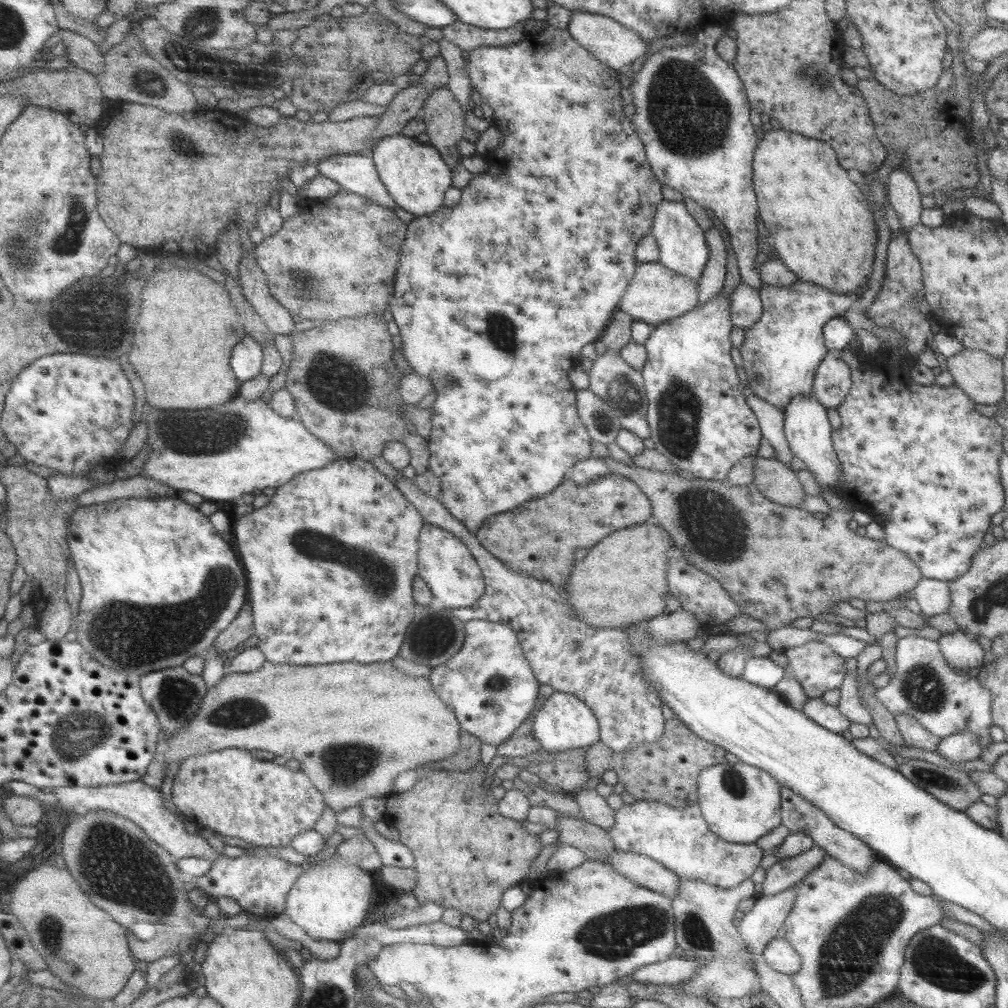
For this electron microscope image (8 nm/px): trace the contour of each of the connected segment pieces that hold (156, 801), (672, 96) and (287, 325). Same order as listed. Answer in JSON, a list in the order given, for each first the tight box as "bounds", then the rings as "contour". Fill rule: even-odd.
[{"bounds":[52,779,223,860],"contour":[[[142,779],[133,782],[124,782],[123,784],[113,784],[109,786],[60,786],[55,787],[52,791],[58,798],[60,811],[72,813],[77,806],[84,805],[90,810],[109,810],[116,812],[133,822],[136,822],[157,844],[165,847],[173,856],[179,858],[206,858],[217,860],[223,854],[216,852],[215,848],[207,842],[203,835],[193,831],[192,827],[183,823],[175,813],[171,812],[165,802],[159,789],[145,784]]]},{"bounds":[628,27,763,290],"contour":[[[703,27],[693,35],[688,36],[687,38],[674,40],[661,50],[649,55],[645,59],[645,62],[642,64],[638,73],[633,75],[633,82],[628,87],[633,95],[633,101],[631,101],[630,106],[632,108],[633,115],[630,116],[629,120],[633,123],[637,136],[644,146],[649,166],[651,167],[653,174],[658,178],[658,181],[673,190],[677,190],[677,192],[682,194],[683,199],[689,198],[689,200],[699,204],[699,206],[708,210],[713,217],[718,218],[721,221],[726,232],[728,232],[730,244],[731,247],[733,247],[733,252],[735,253],[737,266],[739,268],[740,282],[758,290],[763,282],[760,281],[758,272],[755,269],[755,263],[753,262],[758,253],[758,230],[756,223],[757,218],[755,217],[755,214],[758,213],[758,206],[751,180],[752,156],[758,139],[753,131],[754,126],[751,125],[751,122],[749,121],[749,113],[751,110],[748,105],[743,83],[739,80],[737,73],[734,71],[732,63],[725,62],[715,51],[717,40],[727,34],[729,34],[728,29],[723,29],[721,27]]]},{"bounds":[240,256,295,334],"contour":[[[256,256],[243,258],[240,278],[247,300],[275,334],[291,334],[295,330],[292,311],[287,310],[270,290],[268,275],[259,266]]]}]

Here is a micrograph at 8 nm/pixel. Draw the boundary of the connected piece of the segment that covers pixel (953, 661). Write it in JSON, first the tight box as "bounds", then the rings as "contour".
{"bounds":[937,631,984,670],"contour":[[[963,631],[943,633],[937,642],[943,658],[952,667],[967,670],[981,667],[984,663],[984,650]]]}

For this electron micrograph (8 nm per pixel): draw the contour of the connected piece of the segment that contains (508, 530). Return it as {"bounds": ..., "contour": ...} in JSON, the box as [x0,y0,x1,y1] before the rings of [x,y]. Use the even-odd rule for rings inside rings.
{"bounds":[477,473,652,593],"contour":[[[609,473],[607,476],[597,478],[597,480],[589,480],[589,484],[583,484],[583,486],[577,486],[572,479],[566,476],[561,482],[561,486],[557,486],[555,492],[533,498],[531,502],[519,505],[508,513],[500,513],[490,517],[484,526],[481,526],[477,536],[483,546],[486,546],[491,554],[507,563],[511,570],[549,580],[557,591],[563,593],[574,562],[576,562],[573,552],[577,548],[590,549],[597,542],[608,537],[609,534],[648,522],[651,517],[652,508],[649,500],[631,480],[619,474]]]}

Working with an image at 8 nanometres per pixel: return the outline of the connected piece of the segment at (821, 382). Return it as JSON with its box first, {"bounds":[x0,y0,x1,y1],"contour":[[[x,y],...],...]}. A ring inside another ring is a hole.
{"bounds":[810,352,850,409],"contour":[[[827,352],[815,369],[810,394],[821,406],[835,409],[849,392],[850,372],[835,353]]]}

